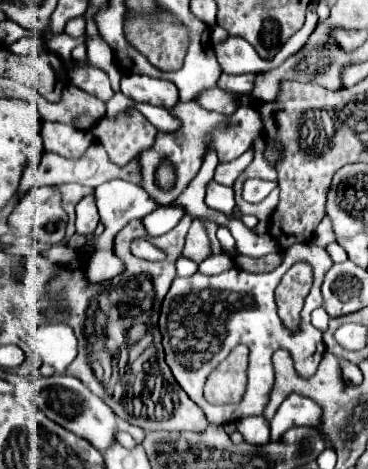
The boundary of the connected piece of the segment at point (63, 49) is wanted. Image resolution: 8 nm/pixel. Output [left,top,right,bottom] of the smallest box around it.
[48,35,86,61]

